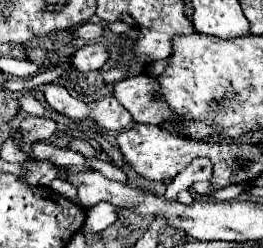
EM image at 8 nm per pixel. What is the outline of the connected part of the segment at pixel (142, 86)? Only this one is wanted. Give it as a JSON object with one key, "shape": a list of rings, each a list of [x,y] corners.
{"shape":[[[149,75],[127,77],[115,85],[113,95],[129,109],[135,121],[161,125],[161,121],[169,117],[171,109],[167,109],[157,95],[153,97],[153,91],[157,87],[155,83],[157,81]]]}

